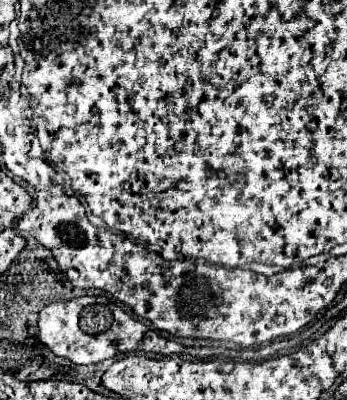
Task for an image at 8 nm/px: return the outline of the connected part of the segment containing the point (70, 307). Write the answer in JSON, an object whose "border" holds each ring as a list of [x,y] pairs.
{"border":[[[82,296],[68,302],[54,302],[48,304],[40,312],[38,320],[38,336],[40,342],[46,344],[56,356],[68,358],[74,364],[96,364],[106,358],[112,358],[116,354],[126,352],[154,352],[154,354],[190,354],[196,358],[210,358],[210,356],[228,356],[234,358],[234,350],[226,348],[188,348],[174,340],[162,338],[154,330],[146,328],[140,320],[126,314],[122,308],[118,308],[112,300],[106,296]]]}

